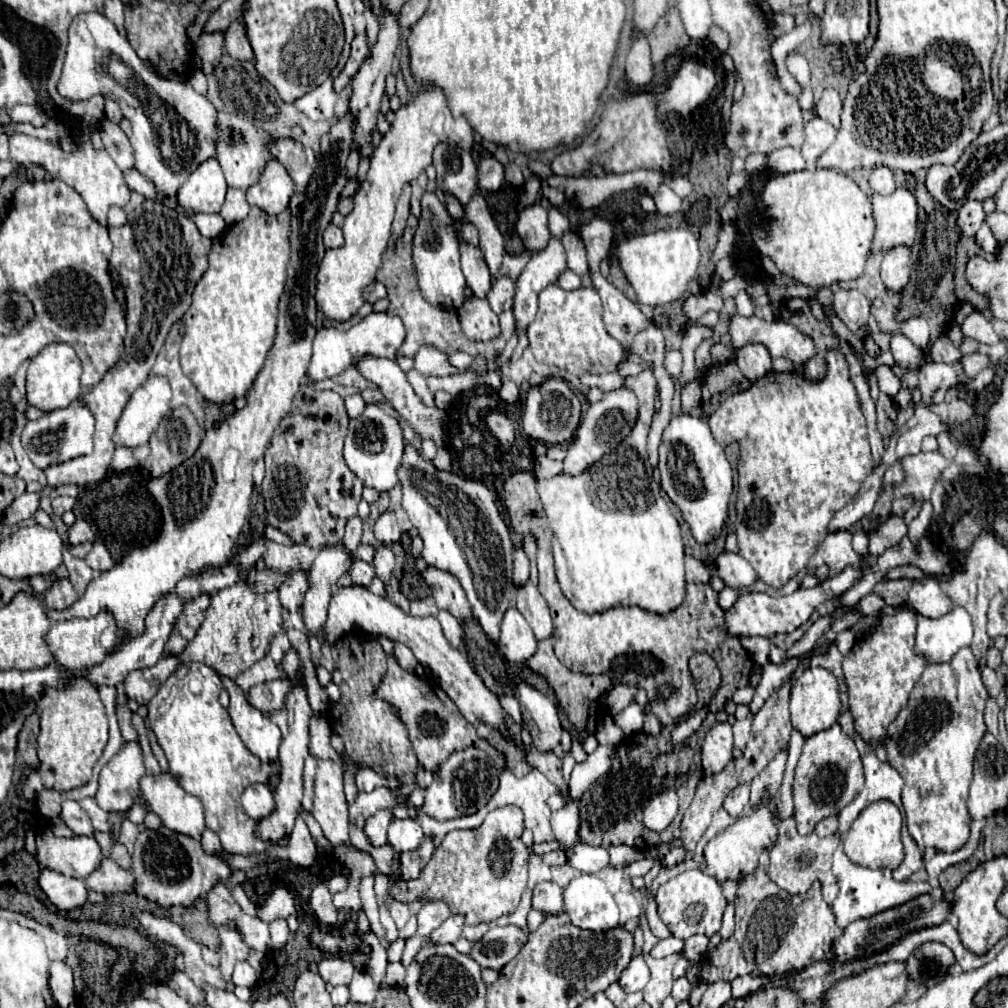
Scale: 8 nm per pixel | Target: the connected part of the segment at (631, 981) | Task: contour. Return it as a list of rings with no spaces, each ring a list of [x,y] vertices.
[[[636,956],[622,972],[618,984],[624,988],[624,992],[638,992],[646,986],[646,982],[650,980],[650,970],[646,966],[646,962],[642,960],[642,956]]]

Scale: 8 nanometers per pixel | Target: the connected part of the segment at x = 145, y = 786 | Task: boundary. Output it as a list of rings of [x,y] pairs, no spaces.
[[[160,772],[158,776],[154,776],[154,774],[142,776],[142,780],[140,780],[140,798],[142,798],[146,810],[154,812],[162,820],[162,824],[166,828],[170,828],[172,832],[186,834],[194,840],[202,838],[202,832],[206,830],[202,802],[196,796],[188,794],[170,772]]]

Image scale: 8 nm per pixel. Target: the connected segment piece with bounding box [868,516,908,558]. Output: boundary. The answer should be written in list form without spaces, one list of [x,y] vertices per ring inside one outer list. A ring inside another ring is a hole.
[[[890,516],[884,524],[880,524],[868,538],[868,554],[870,556],[882,556],[888,546],[894,546],[900,542],[900,538],[908,534],[908,524],[902,516]]]

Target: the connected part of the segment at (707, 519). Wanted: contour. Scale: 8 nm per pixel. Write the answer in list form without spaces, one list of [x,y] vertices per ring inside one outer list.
[[[688,414],[674,416],[662,434],[658,468],[662,476],[660,486],[678,506],[680,518],[688,524],[694,540],[698,544],[710,544],[718,538],[728,518],[734,478],[724,448],[712,438],[708,424]]]

